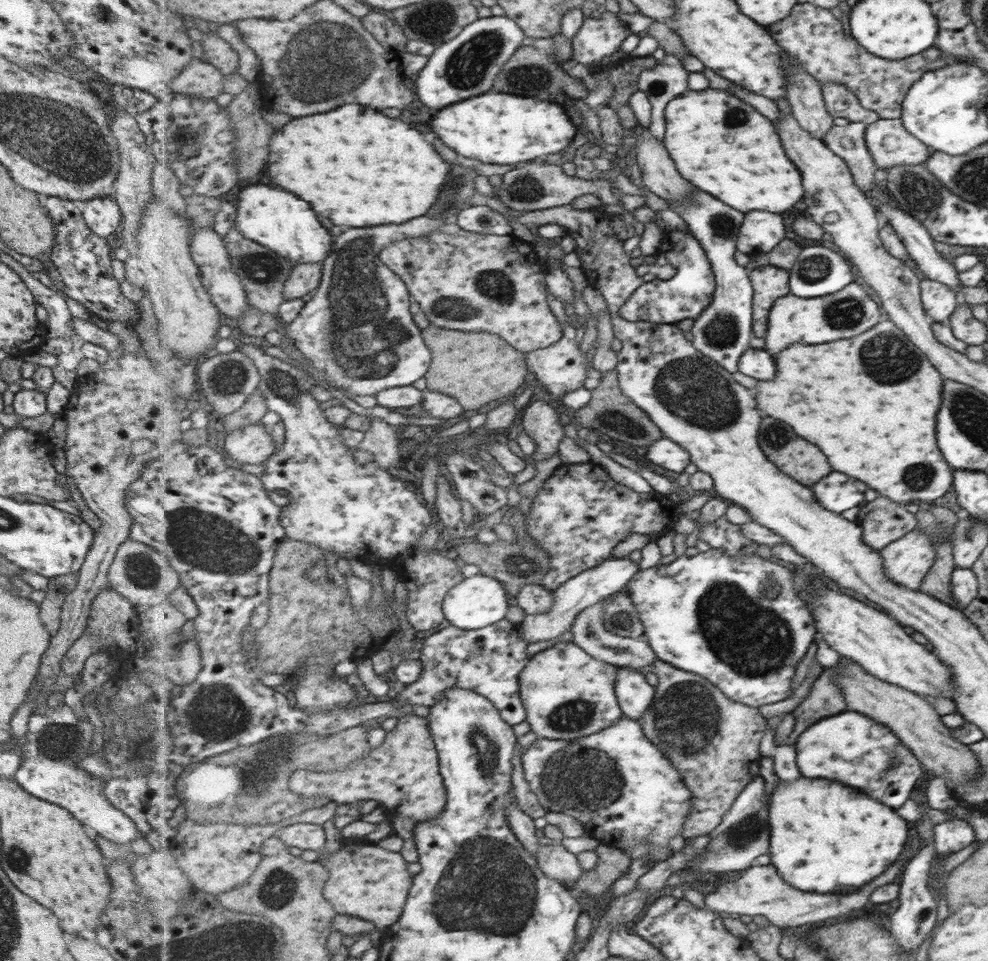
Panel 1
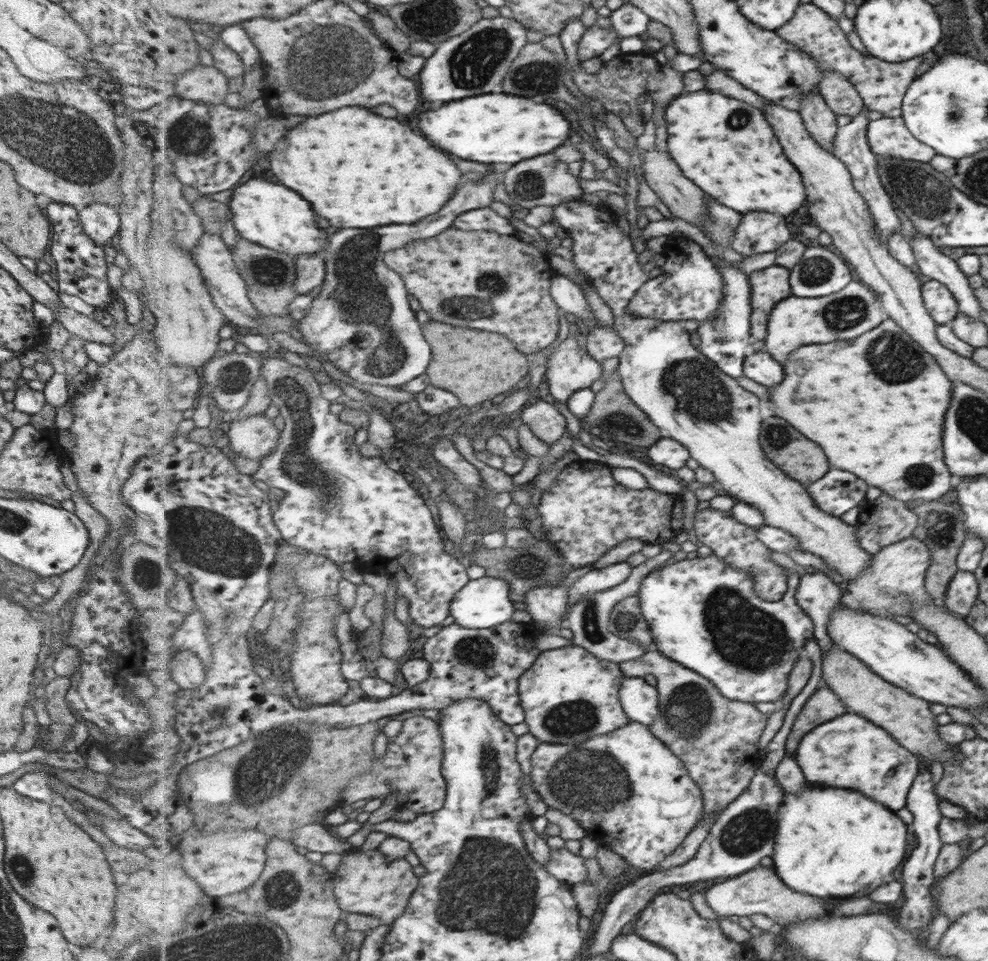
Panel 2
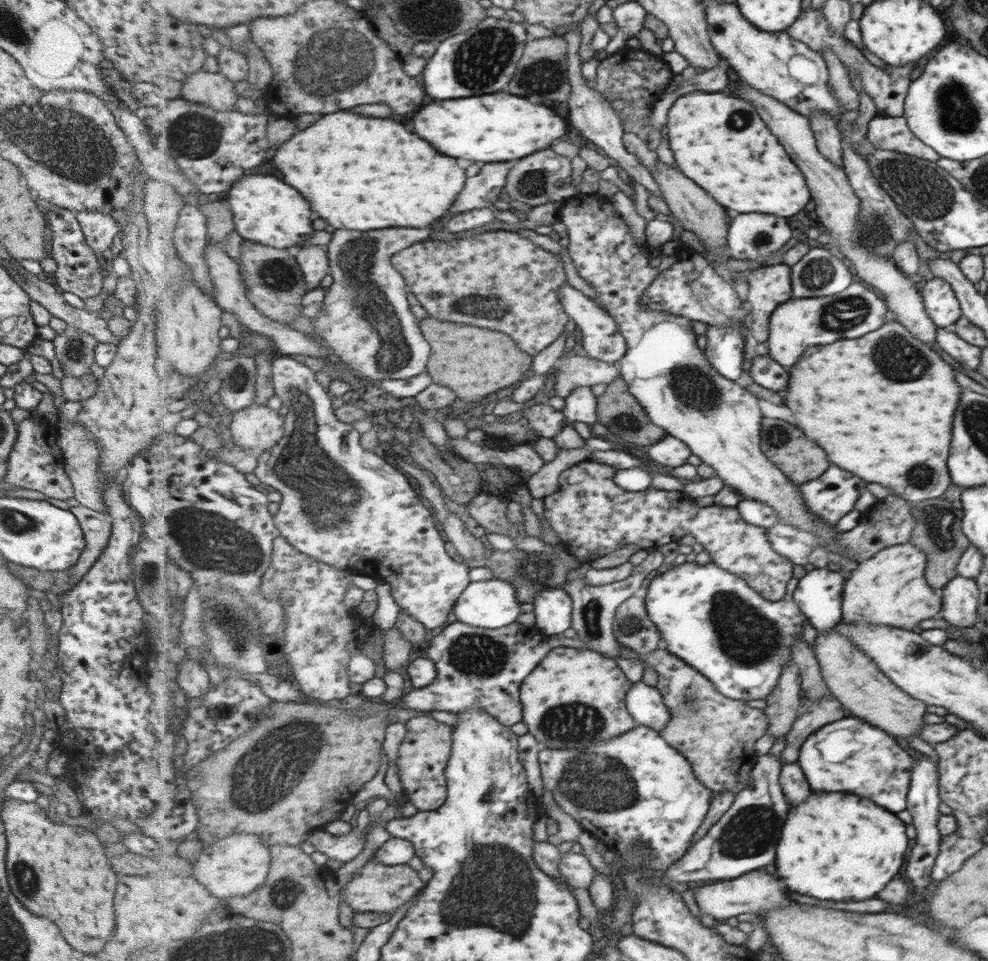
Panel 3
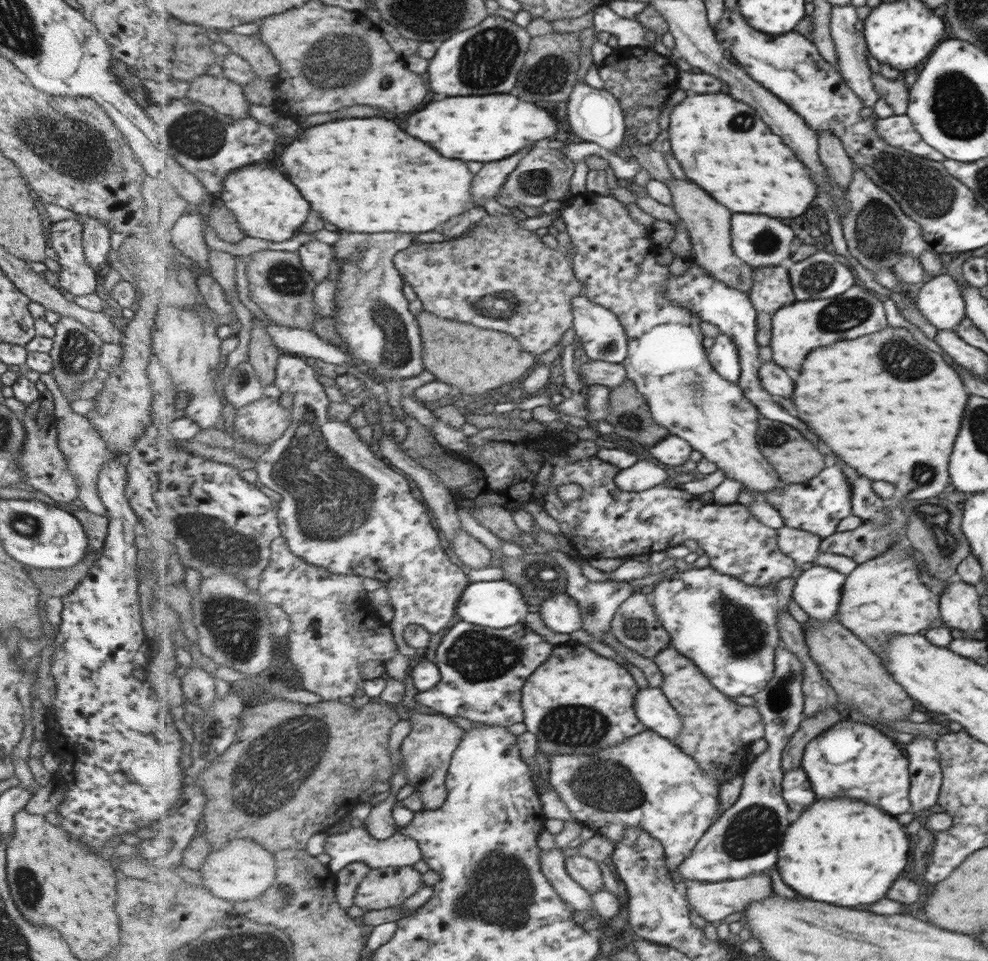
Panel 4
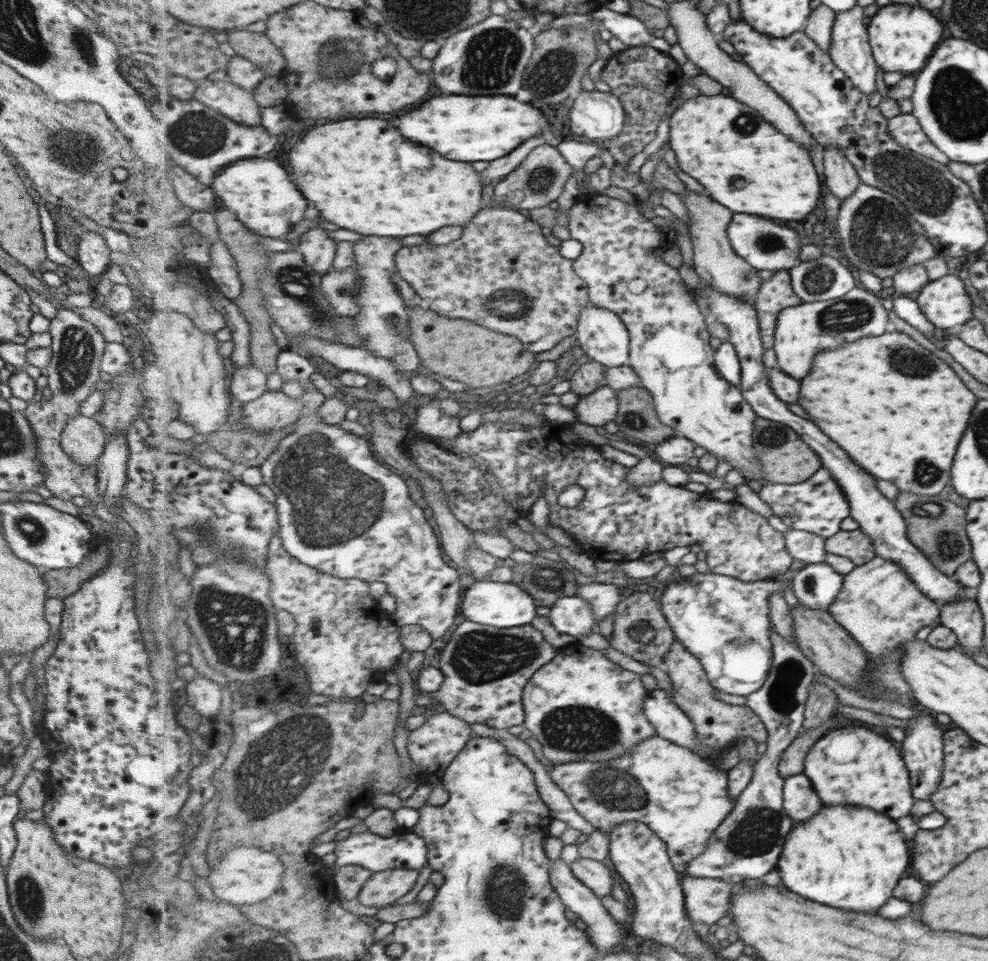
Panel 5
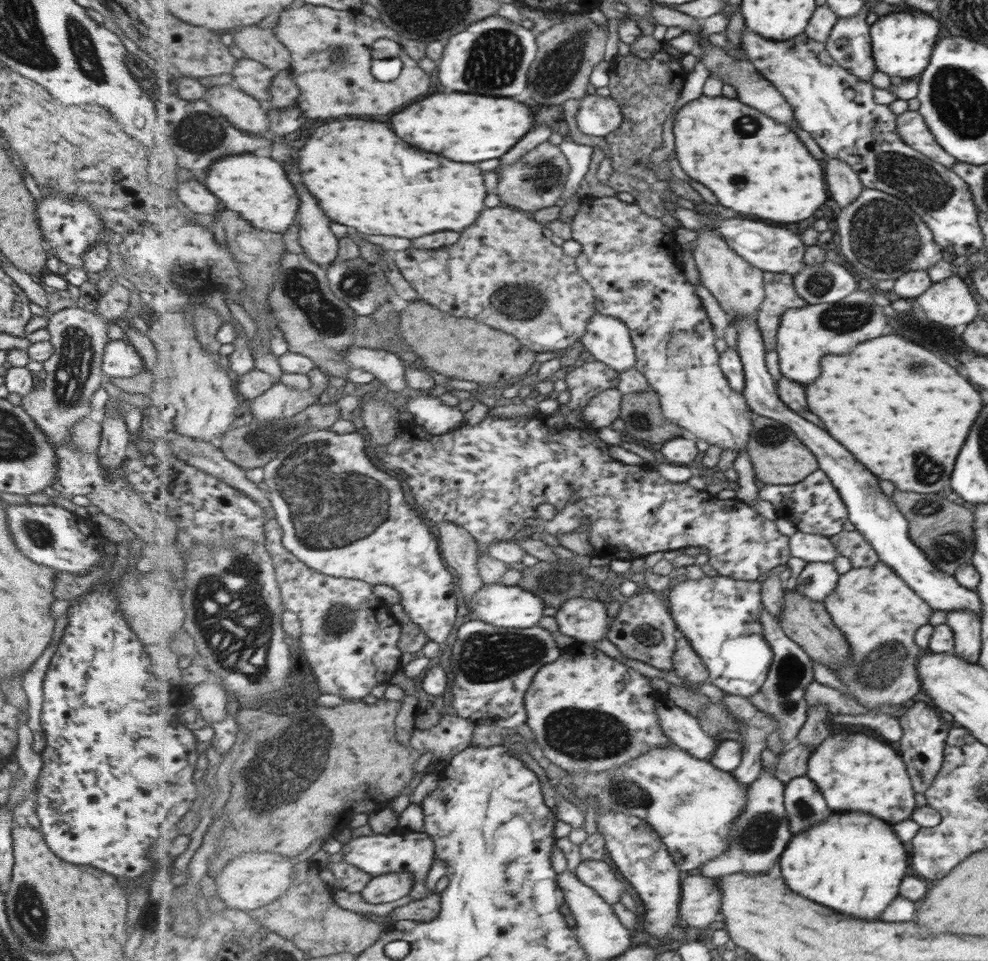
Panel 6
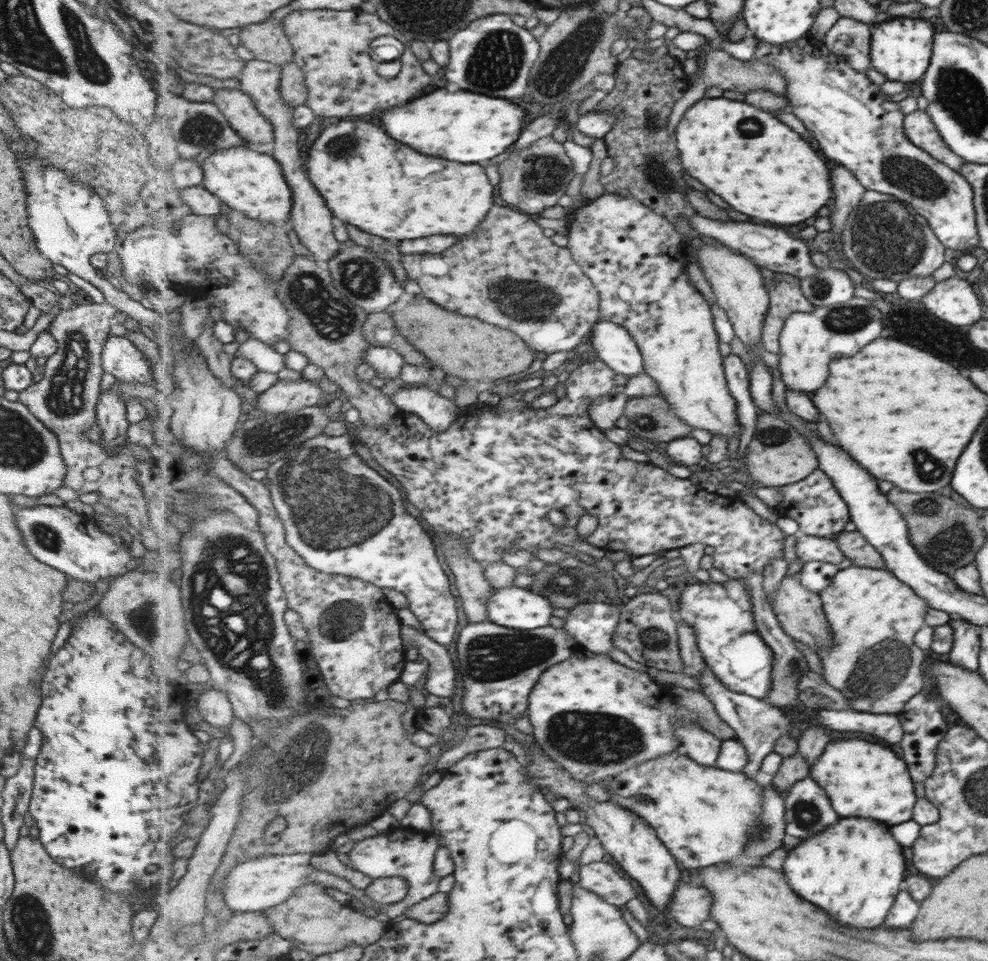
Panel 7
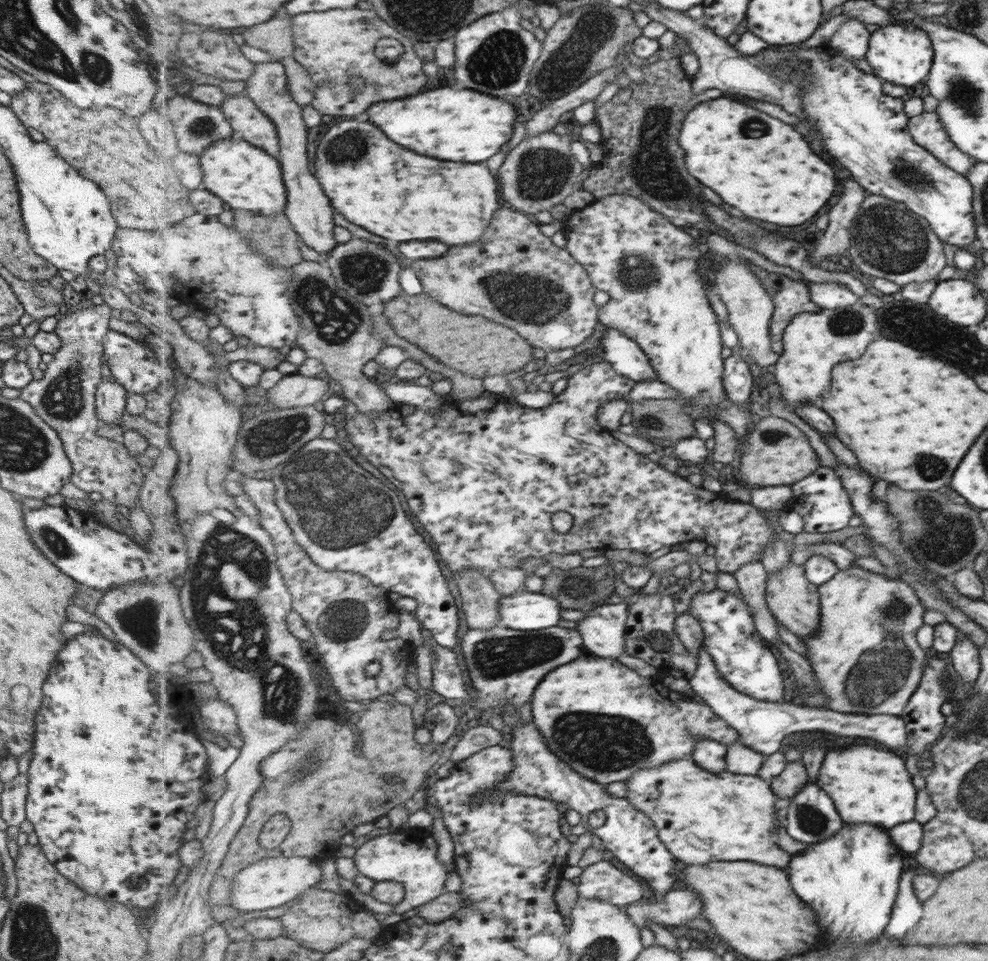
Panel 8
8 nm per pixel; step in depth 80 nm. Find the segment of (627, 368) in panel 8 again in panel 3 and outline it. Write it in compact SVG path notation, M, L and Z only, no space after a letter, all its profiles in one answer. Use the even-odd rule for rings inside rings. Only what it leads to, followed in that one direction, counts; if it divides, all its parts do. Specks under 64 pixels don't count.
M565 283L558 290L558 295L563 302L563 307L567 310L567 314L571 316L571 319L583 334L581 341L587 355L605 362L617 363L627 354L629 348L626 337L621 333L618 322L605 308L595 303L594 300L591 300L572 284Z

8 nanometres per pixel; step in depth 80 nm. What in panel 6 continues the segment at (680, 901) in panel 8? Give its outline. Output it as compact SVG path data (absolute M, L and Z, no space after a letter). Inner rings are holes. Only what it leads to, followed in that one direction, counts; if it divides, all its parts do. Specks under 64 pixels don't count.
M691 875L682 880L682 906L680 919L689 927L707 930L709 924L718 920L723 892L715 879L708 876Z

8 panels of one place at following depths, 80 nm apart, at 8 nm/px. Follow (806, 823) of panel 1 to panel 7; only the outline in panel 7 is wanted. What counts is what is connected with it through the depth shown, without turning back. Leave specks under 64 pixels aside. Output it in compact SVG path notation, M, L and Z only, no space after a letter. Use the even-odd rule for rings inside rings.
M841 818L835 828L827 828L827 832L807 838L795 850L791 850L783 870L791 880L791 888L795 888L795 892L799 892L799 896L805 900L821 906L835 922L851 928L877 928L883 924L893 898L897 898L895 894L903 880L905 860L901 856L899 843L891 838L885 824L865 818Z

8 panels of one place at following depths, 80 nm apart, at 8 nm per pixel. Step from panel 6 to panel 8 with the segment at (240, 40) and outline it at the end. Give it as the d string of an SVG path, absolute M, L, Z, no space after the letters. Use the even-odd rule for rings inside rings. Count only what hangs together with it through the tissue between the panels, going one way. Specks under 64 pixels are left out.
M281 8L275 20L246 28L242 35L247 45L259 48L281 62L283 58L294 56L296 51L292 20L293 16L289 16L285 8Z

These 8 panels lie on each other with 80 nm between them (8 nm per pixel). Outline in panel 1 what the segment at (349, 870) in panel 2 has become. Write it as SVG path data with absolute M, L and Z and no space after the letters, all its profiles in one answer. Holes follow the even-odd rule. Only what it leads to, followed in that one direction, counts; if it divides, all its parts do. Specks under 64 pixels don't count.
M349 838L343 840L342 847L335 854L317 860L329 871L325 895L338 914L359 917L377 925L378 929L398 923L406 910L415 878L407 870L408 862L399 852L392 852L383 844L369 845L358 838Z

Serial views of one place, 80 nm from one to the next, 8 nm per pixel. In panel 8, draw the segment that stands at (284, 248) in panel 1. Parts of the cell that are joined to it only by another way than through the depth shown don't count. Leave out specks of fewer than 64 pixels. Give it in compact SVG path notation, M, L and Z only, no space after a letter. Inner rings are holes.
M241 136L220 140L211 146L203 158L205 186L222 198L227 207L274 216L287 211L288 190L279 160L266 150L247 142Z

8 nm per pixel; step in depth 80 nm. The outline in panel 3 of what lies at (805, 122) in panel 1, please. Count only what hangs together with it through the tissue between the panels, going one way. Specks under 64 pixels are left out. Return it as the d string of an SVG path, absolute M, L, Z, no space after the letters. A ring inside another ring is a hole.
M815 112L810 118L811 128L815 131L819 150L823 156L833 162L835 166L842 168L842 156L840 145L840 130L834 125L834 120L825 112Z

